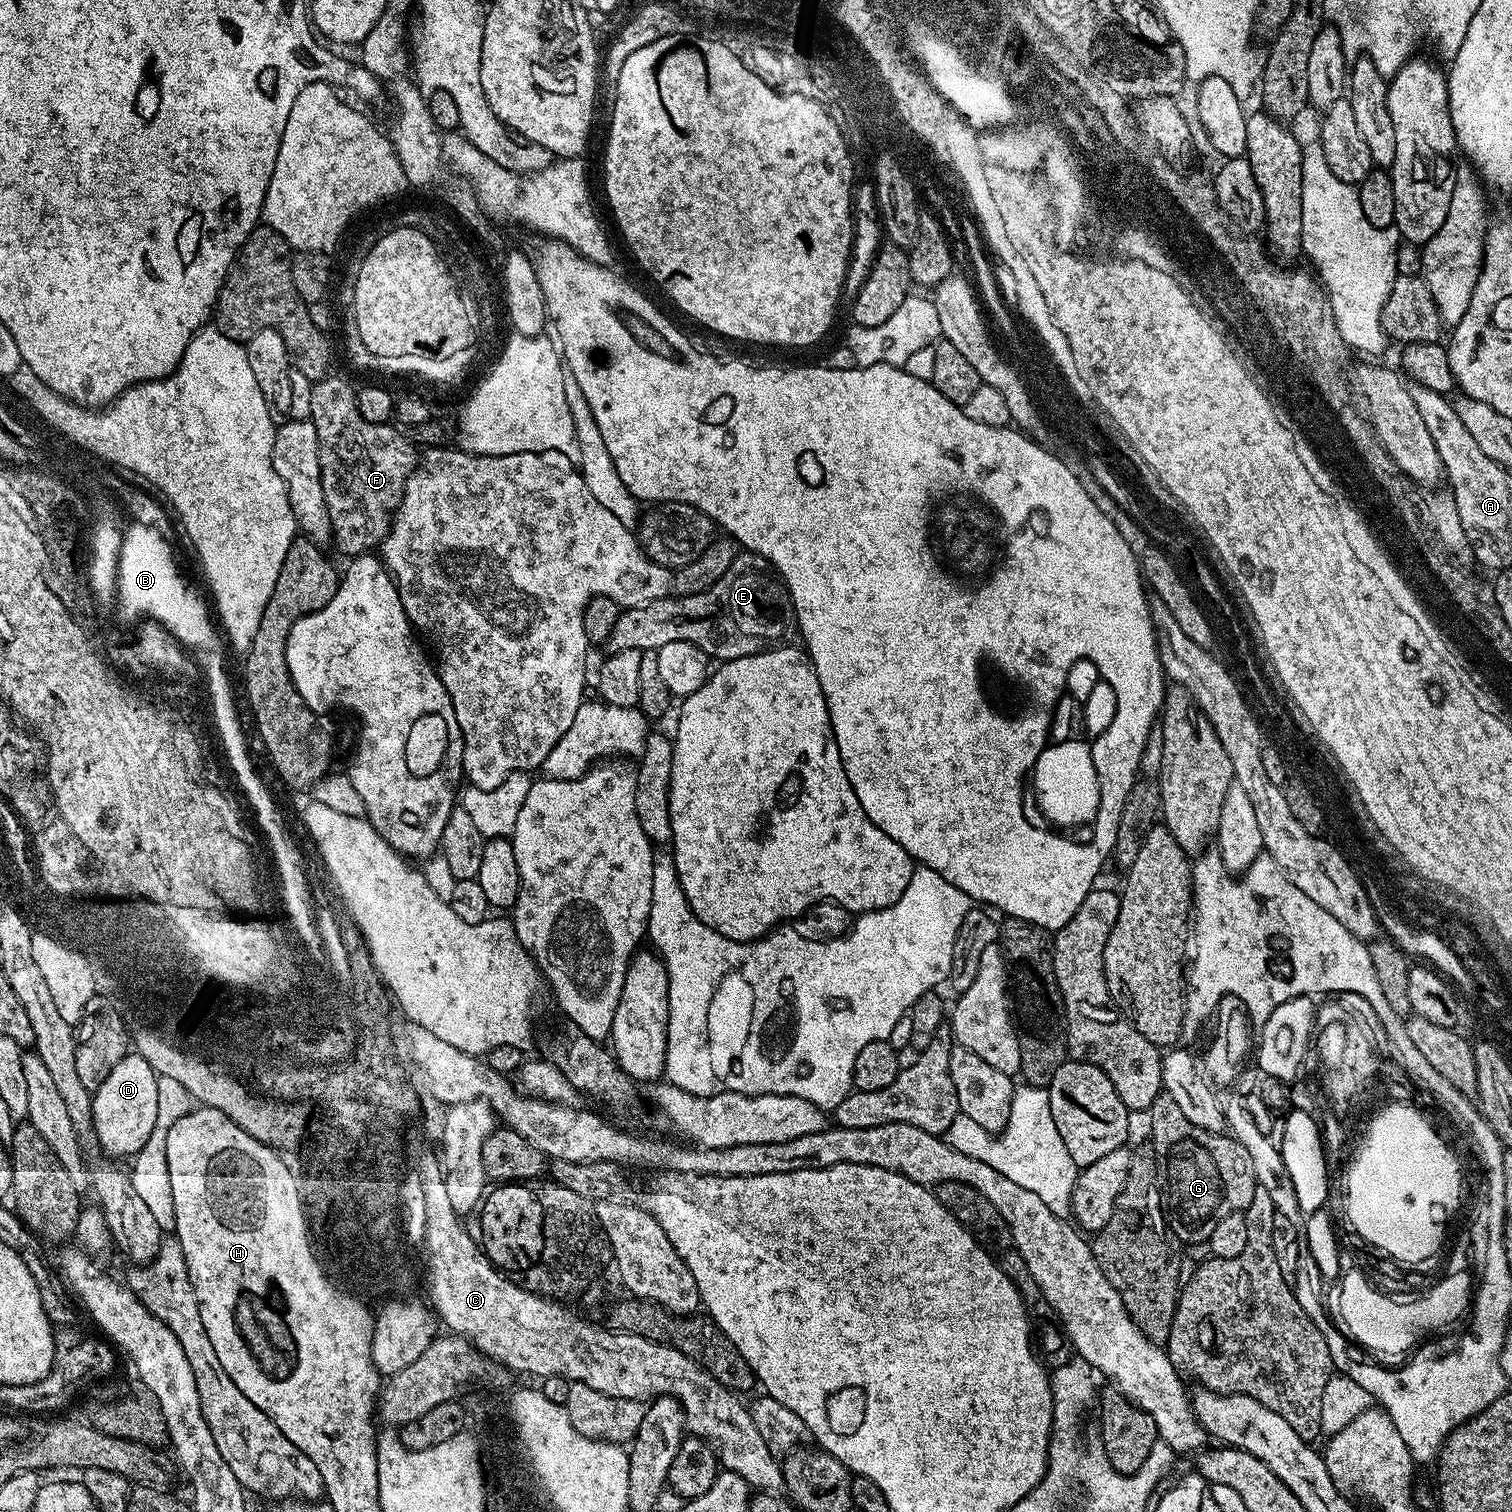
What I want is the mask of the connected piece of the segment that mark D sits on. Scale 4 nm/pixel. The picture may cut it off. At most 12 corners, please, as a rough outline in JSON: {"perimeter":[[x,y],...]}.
{"perimeter":[[129,1054],[92,1093],[96,1142],[135,1156],[158,1122],[158,1073]]}

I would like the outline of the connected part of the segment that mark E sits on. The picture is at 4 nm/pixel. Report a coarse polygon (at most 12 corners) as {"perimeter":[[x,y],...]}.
{"perimeter":[[741,551],[704,592],[621,611],[609,653],[694,642],[716,662],[794,624],[772,563]]}

